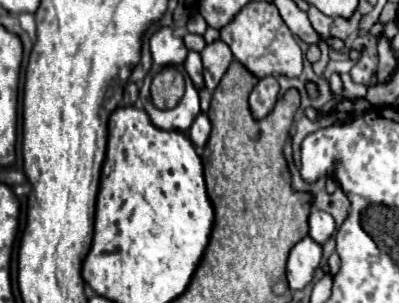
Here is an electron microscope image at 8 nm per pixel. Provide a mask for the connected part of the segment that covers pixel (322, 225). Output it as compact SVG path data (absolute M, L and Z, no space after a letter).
M312 210L310 216L308 216L308 226L310 226L310 238L318 244L324 244L336 230L334 226L334 218L328 214L328 212L322 212L322 210Z

